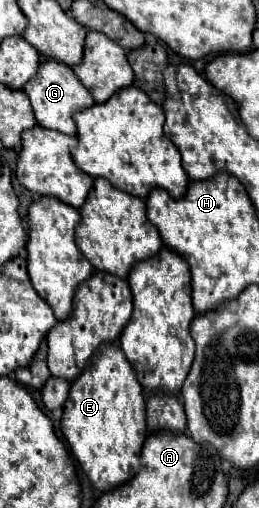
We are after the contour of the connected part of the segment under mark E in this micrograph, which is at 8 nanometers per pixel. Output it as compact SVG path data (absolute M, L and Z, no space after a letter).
M101 345L87 369L71 381L61 431L93 487L109 491L135 477L141 467L139 457L147 437L145 397L143 387L119 345Z

